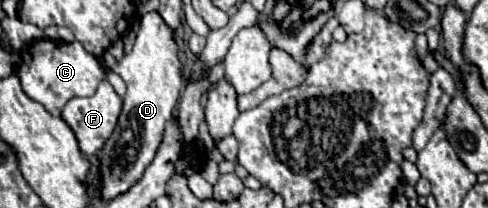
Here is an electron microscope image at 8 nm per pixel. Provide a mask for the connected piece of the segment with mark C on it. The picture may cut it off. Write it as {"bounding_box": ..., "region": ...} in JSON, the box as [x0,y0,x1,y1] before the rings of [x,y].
{"bounding_box":[17,38,107,116],"region":[[[49,38],[37,40],[23,48],[17,76],[21,80],[23,92],[45,106],[47,112],[53,116],[59,116],[63,106],[77,96],[93,96],[97,92],[97,86],[107,74],[103,72],[99,60],[87,52],[79,42],[55,42]]]}

